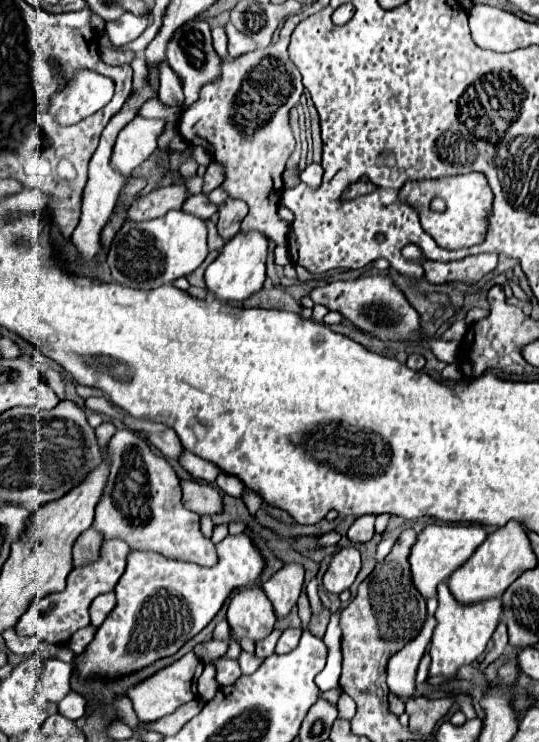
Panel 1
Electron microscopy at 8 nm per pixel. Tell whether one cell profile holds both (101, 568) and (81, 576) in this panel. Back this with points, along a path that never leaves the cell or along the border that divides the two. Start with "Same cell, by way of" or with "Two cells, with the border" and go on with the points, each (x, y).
Same cell, by way of (91, 573)

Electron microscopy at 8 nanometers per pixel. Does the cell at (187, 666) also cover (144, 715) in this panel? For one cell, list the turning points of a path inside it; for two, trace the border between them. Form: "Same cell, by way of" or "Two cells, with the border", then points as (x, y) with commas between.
Same cell, by way of (147, 699)

